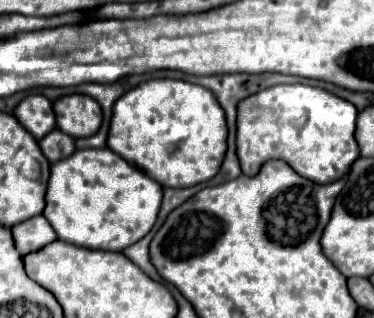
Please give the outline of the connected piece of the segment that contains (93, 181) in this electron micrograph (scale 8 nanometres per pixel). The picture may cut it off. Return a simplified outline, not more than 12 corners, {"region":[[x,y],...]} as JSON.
{"region":[[120,155],[52,165],[58,239],[122,251],[156,223],[162,187]]}

